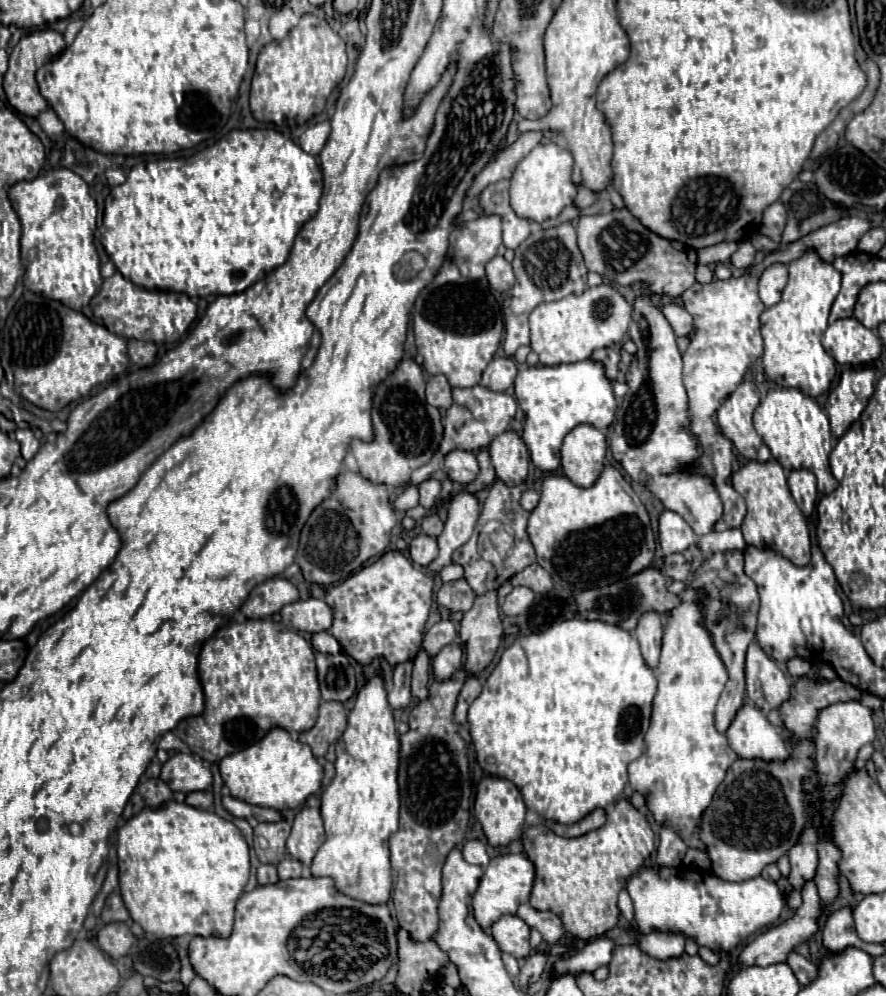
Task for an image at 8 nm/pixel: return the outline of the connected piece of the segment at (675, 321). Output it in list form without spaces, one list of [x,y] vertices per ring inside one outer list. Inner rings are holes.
[[[668,303],[664,305],[664,317],[668,319],[668,323],[672,325],[674,333],[678,337],[690,337],[690,331],[694,329],[692,325],[692,315],[678,303]]]

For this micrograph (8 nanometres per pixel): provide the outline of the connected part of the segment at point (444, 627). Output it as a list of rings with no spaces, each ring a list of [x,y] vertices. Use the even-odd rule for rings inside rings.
[[[440,621],[440,623],[434,623],[434,625],[426,631],[424,641],[422,641],[422,647],[424,647],[424,651],[426,651],[430,657],[434,657],[444,645],[452,643],[456,637],[458,637],[458,633],[456,633],[454,623],[452,623],[452,621]]]

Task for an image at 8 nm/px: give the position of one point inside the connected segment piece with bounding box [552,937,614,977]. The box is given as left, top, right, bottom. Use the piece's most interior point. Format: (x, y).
(596, 953)

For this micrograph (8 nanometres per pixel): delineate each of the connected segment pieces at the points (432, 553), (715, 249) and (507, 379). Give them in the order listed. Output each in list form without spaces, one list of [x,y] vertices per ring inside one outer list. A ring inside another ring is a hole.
[[[420,533],[420,535],[416,535],[412,539],[412,543],[410,543],[410,557],[412,557],[412,561],[416,565],[426,567],[426,565],[430,565],[436,559],[436,555],[438,555],[438,543],[436,543],[434,537]]]
[[[716,243],[710,247],[704,247],[698,251],[698,263],[702,265],[714,265],[728,261],[728,257],[736,251],[736,243]]]
[[[494,357],[488,363],[488,367],[486,367],[484,375],[482,375],[480,385],[488,387],[492,391],[500,391],[502,393],[502,391],[506,391],[514,383],[516,373],[518,373],[518,367],[516,367],[514,359],[510,359],[510,357]]]

